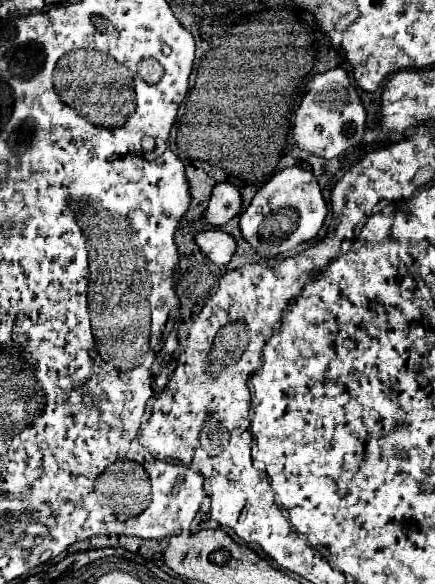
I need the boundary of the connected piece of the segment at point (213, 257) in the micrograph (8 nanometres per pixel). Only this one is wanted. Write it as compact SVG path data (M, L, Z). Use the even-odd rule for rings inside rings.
M206 230L206 232L198 232L194 236L200 252L214 264L218 266L224 266L230 262L234 250L236 250L236 242L232 236L228 236L226 232L222 230Z

